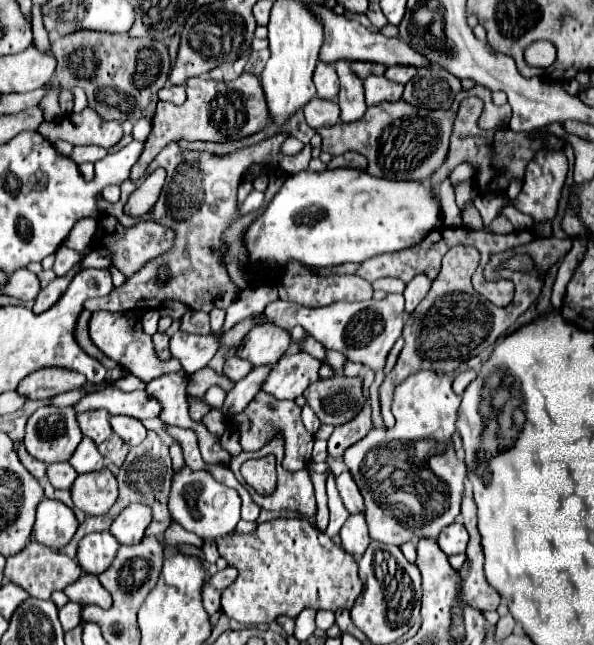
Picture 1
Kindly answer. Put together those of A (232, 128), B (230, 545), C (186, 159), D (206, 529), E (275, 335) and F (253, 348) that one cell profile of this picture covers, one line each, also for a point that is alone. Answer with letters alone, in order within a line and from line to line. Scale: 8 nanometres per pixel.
A
B
C
D
E F

